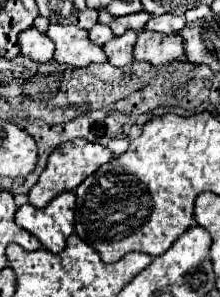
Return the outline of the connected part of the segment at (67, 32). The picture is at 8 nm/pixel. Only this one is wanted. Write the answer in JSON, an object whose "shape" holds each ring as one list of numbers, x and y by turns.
{"shape":[[51,24,47,36,55,42,55,60,61,64,87,66,93,62,107,62,107,54,89,40,87,30]]}

